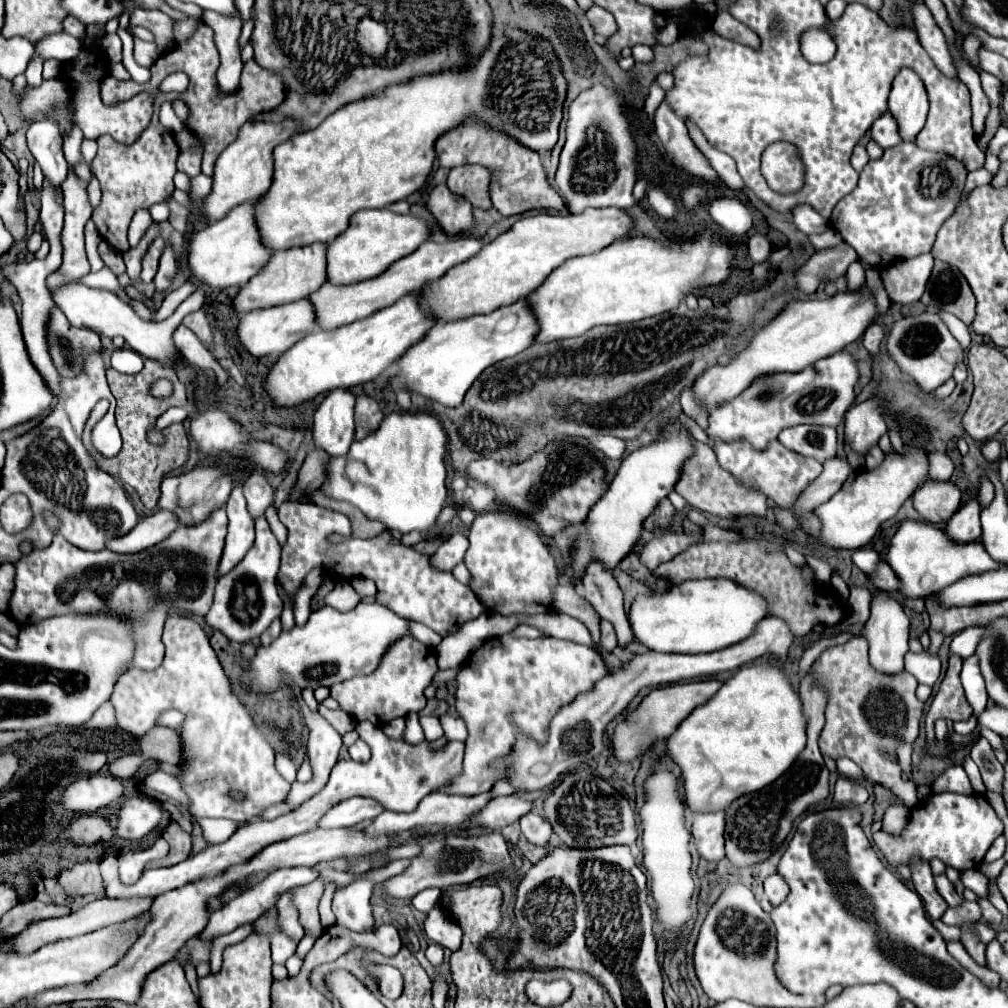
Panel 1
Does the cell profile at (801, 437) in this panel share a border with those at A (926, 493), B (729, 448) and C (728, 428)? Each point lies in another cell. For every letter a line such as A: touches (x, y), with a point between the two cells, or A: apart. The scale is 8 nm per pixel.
A: apart
B: touches (798, 452)
C: touches (807, 424)

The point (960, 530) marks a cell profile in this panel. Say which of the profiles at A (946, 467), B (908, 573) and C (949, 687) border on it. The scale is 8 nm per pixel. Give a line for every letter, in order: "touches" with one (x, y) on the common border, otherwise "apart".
A: apart
B: touches (955, 540)
C: apart

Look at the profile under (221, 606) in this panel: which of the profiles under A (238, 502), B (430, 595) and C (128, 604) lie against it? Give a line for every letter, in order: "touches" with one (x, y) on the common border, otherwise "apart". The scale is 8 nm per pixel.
A: touches (246, 552)
B: touches (279, 564)
C: touches (213, 597)

